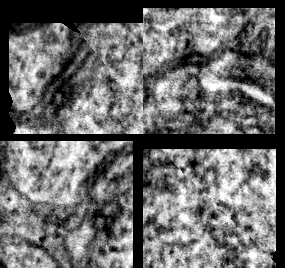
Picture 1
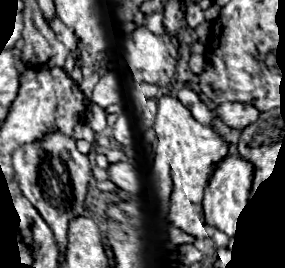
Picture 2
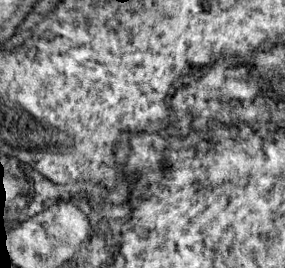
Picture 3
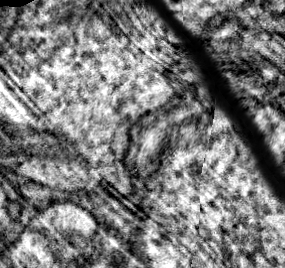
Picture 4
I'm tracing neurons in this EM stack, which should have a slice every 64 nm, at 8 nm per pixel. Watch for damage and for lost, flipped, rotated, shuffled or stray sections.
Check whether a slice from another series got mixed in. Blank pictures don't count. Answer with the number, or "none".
2

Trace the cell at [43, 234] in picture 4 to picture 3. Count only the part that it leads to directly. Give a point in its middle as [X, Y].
[42, 244]

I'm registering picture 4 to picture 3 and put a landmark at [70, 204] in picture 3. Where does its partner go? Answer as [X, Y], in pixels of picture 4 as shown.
[67, 204]

